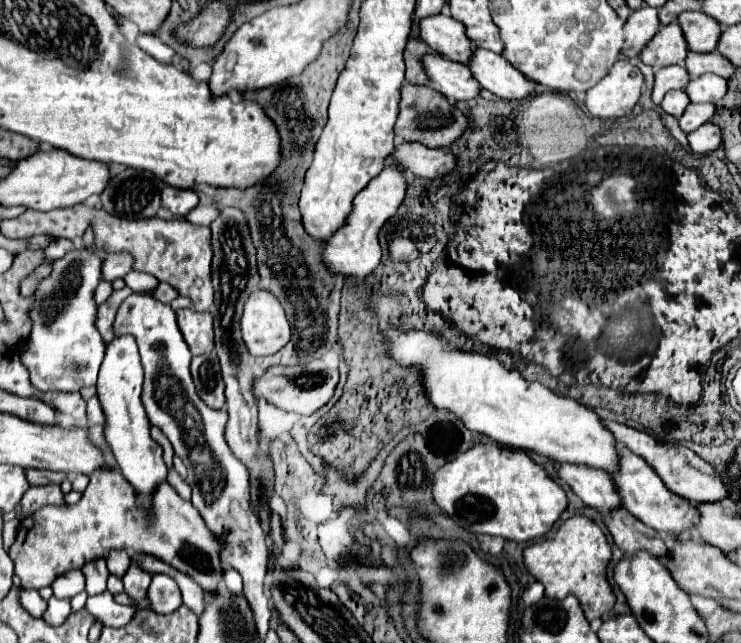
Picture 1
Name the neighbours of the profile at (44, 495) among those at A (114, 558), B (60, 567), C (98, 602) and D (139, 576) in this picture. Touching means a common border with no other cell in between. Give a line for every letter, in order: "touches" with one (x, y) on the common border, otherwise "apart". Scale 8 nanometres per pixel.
A: apart
B: touches (46, 504)
C: apart
D: apart

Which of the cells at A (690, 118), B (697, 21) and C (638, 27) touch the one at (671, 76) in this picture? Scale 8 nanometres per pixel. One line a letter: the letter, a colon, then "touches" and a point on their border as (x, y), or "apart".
A: apart
B: apart
C: apart

